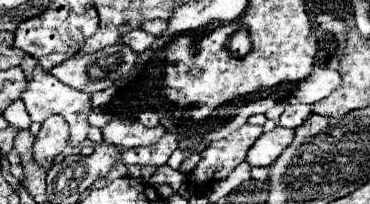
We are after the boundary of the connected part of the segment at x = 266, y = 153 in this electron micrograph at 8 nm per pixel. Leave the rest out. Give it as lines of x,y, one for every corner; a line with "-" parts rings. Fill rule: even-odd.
276,127
274,131
260,135
258,141
252,145
252,149
248,151
246,161
250,165
270,165
292,143
292,137
294,129
284,129
284,127

